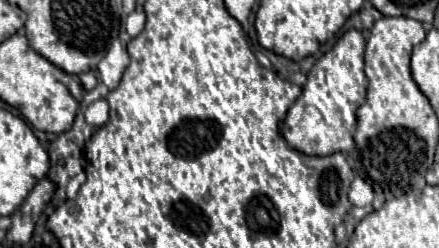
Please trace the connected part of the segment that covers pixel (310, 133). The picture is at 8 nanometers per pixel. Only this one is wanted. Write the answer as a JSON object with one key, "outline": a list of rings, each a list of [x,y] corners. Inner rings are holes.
{"outline":[[[350,28],[342,34],[342,38],[334,44],[330,52],[326,52],[308,72],[308,80],[302,86],[300,98],[288,110],[282,126],[282,136],[286,142],[304,154],[334,154],[334,152],[350,152],[354,148],[354,122],[356,108],[366,98],[368,80],[364,76],[364,46],[366,40],[362,32]]]}

